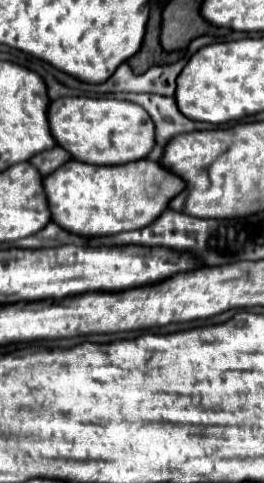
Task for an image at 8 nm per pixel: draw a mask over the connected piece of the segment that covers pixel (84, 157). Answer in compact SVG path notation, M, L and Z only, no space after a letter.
M58 98L50 102L48 108L48 122L50 130L64 150L72 154L72 158L86 162L86 164L128 164L134 160L142 160L150 154L154 148L154 122L150 122L150 116L142 106L126 100L116 98Z

